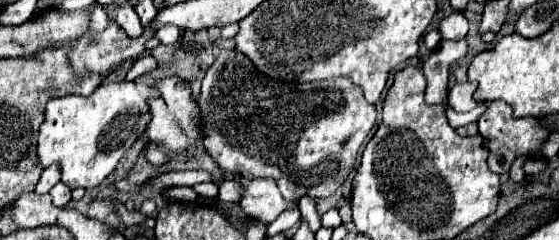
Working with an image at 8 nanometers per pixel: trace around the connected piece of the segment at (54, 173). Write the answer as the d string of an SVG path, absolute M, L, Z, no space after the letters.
M50 165L42 171L42 177L36 185L36 193L50 193L50 189L60 181L60 169L56 165Z

